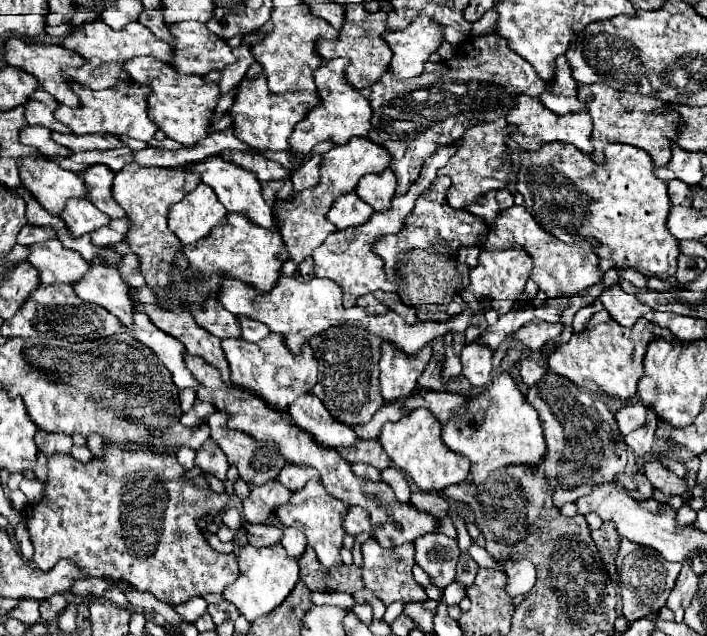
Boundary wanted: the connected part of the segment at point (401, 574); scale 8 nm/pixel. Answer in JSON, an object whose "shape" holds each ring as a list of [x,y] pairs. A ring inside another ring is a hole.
{"shape":[[[367,538],[367,542],[361,546],[363,552],[363,582],[365,588],[373,590],[377,598],[381,598],[385,604],[391,602],[425,602],[427,594],[425,588],[421,584],[417,584],[413,580],[411,568],[415,566],[415,546],[413,542],[403,544],[403,546],[395,546],[393,550],[385,550],[383,546],[379,546],[377,538]]]}

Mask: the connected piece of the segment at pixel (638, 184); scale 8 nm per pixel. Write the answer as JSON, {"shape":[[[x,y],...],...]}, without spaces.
{"shape":[[[549,142],[539,152],[523,152],[517,170],[517,190],[525,198],[525,208],[537,220],[537,224],[555,238],[561,238],[563,242],[593,242],[595,254],[613,260],[621,270],[635,268],[643,276],[657,276],[663,280],[675,276],[681,250],[679,240],[673,238],[665,226],[671,210],[667,184],[657,180],[653,160],[637,146],[609,144],[605,148],[605,156],[607,162],[597,164],[567,142]]]}

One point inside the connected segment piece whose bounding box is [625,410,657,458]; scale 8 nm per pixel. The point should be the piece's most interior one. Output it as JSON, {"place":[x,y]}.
{"place":[641,441]}

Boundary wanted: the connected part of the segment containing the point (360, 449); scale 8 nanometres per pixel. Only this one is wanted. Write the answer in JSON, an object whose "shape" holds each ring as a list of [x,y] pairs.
{"shape":[[[359,440],[355,448],[339,448],[339,454],[347,458],[351,464],[365,462],[379,470],[385,470],[387,466],[391,466],[385,450],[381,450],[381,444],[377,440]]]}

